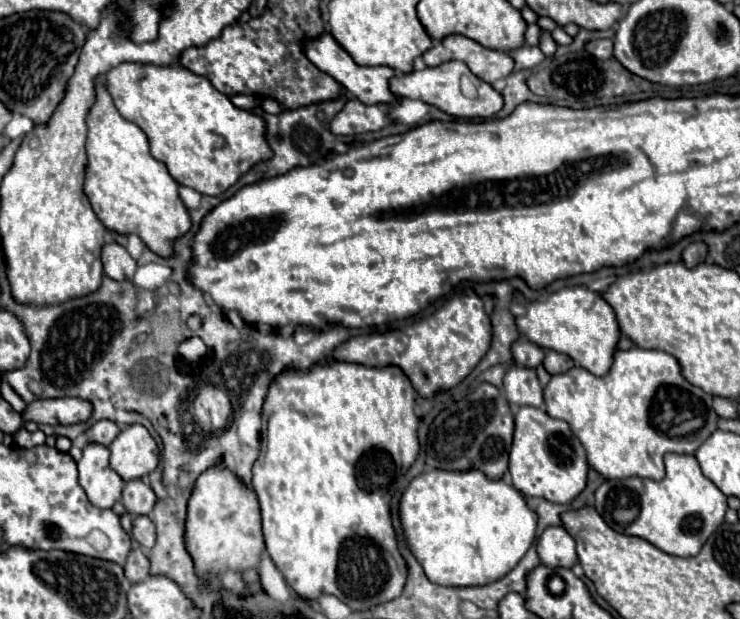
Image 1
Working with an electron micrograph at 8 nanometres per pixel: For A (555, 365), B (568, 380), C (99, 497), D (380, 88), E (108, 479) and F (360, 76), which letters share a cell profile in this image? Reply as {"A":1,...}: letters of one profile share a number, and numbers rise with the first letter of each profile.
{"A":1,"B":2,"C":3,"D":4,"E":3,"F":4}

